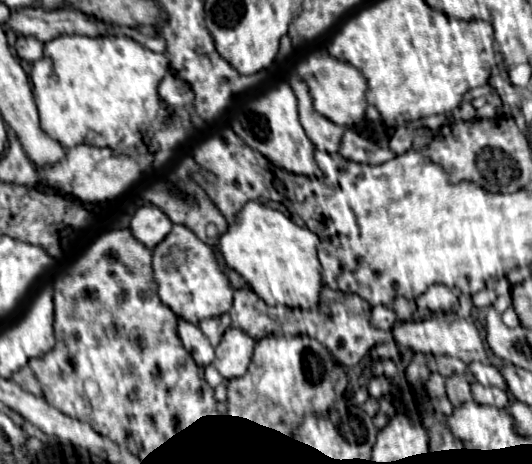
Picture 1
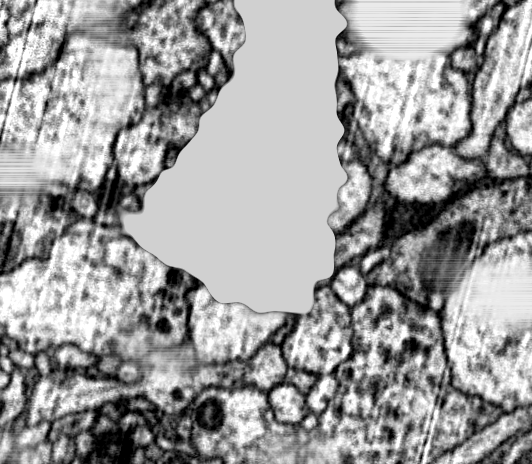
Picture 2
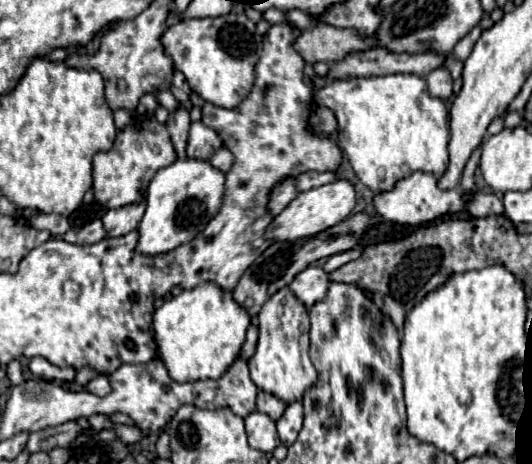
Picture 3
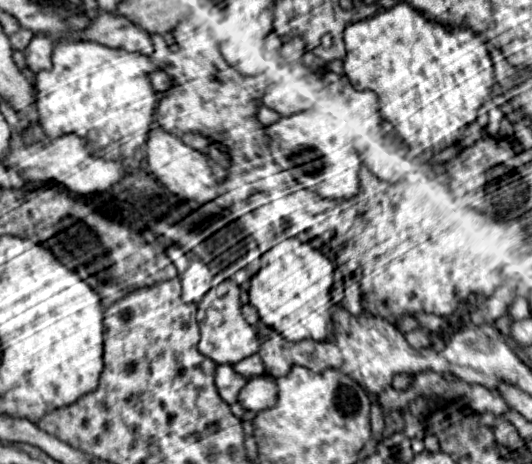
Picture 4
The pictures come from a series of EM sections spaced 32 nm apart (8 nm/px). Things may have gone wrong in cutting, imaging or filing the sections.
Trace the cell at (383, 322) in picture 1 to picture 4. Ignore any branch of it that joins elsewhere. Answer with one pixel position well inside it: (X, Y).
(419, 338)

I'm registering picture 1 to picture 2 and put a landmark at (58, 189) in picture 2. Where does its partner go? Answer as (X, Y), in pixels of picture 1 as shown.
(430, 122)

